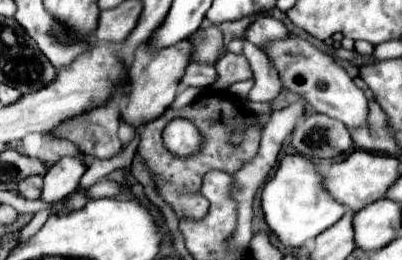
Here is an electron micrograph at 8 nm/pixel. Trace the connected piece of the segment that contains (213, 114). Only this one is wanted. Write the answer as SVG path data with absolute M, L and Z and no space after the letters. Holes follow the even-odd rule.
M218 92L218 94L198 98L196 102L184 106L182 110L166 110L160 118L148 122L142 128L138 154L144 158L150 174L154 176L154 180L160 188L160 194L168 200L168 204L174 208L178 218L204 218L204 214L208 212L208 202L200 194L200 184L202 184L202 178L206 172L210 172L210 170L238 172L250 158L254 158L254 154L258 150L258 142L260 142L260 130L258 128L254 130L254 126L250 126L250 130L244 130L246 138L240 146L232 146L228 142L232 128L236 128L240 122L242 122L242 112L232 102L230 92ZM176 118L190 120L202 136L202 146L194 156L180 158L180 156L174 156L170 150L160 150L162 130L168 122L172 122Z

